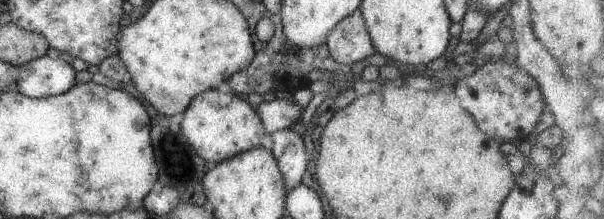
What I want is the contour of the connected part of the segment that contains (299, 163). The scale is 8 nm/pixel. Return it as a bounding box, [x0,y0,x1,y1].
[270,129,309,192]

